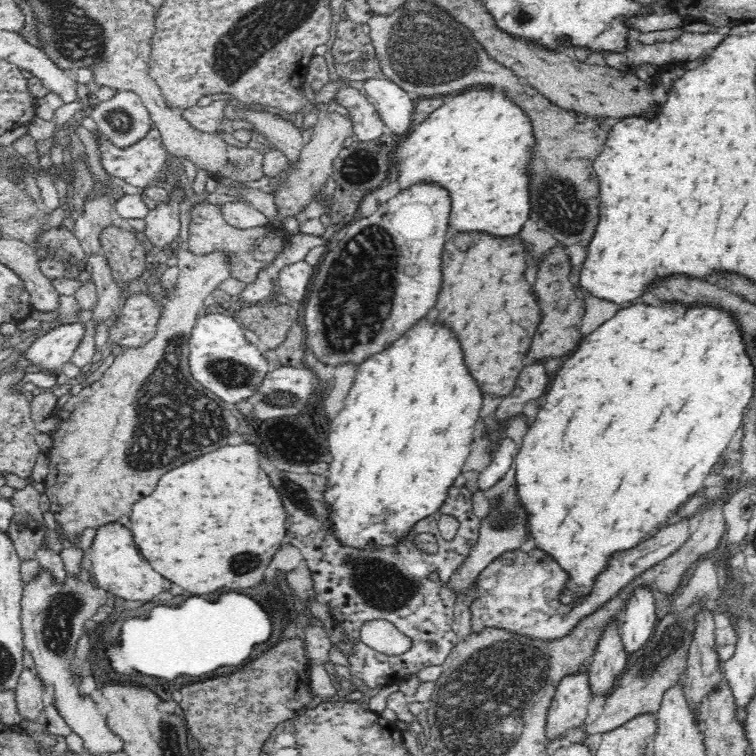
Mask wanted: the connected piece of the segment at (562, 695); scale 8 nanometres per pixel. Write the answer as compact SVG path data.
M587 670L580 675L562 679L557 689L544 726L546 744L570 736L572 730L582 729L587 716L587 706L592 700L587 686Z

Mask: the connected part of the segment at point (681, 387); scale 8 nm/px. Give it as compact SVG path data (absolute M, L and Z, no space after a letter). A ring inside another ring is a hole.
M636 304L636 306L623 307L618 311L612 320L607 320L602 325L600 325L587 339L581 341L578 348L573 352L570 358L566 361L566 364L558 370L552 386L548 388L548 394L546 394L546 404L542 402L542 406L538 406L538 412L536 413L535 419L532 425L528 427L526 434L523 438L523 443L519 448L518 454L514 457L513 463L516 465L516 470L514 470L514 490L518 500L520 500L520 506L524 508L526 512L526 528L523 530L528 530L526 536L528 540L532 540L536 544L538 550L546 552L548 556L554 558L556 564L560 564L560 568L564 568L564 572L568 574L568 580L562 582L564 586L559 589L558 602L562 605L574 606L580 602L585 602L590 595L593 594L593 588L596 587L596 582L604 572L608 571L612 567L614 558L620 554L624 553L624 550L632 550L636 546L649 541L650 539L656 539L657 534L664 528L670 526L672 522L676 521L679 516L679 512L686 503L689 502L696 494L706 490L706 478L710 474L710 470L716 467L718 462L720 462L722 457L722 452L728 446L728 442L734 438L736 430L745 424L743 415L745 414L748 406L753 402L754 394L754 369L750 366L750 359L746 358L746 353L742 352L742 339L739 338L738 327L734 326L734 323L730 320L726 320L726 316L722 316L722 312L714 312L712 308L694 308L690 312L682 312L682 308L654 308L654 306L646 306L646 304Z

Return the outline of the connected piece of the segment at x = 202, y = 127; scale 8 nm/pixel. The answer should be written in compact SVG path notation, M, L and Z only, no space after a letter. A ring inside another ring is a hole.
M215 100L207 106L193 106L182 111L182 119L202 133L216 132L224 119L225 108L230 100Z

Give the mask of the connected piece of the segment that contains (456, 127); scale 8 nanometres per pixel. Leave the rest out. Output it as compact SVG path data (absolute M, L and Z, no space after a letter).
M484 89L466 91L462 95L448 95L440 108L396 139L392 168L396 171L398 194L418 187L440 186L450 196L450 224L458 230L458 234L480 232L498 239L512 238L520 232L530 214L526 196L526 172L522 172L522 168L526 168L526 148L531 148L531 141L530 123L526 122L526 115L522 115L522 111L514 107L504 95Z

